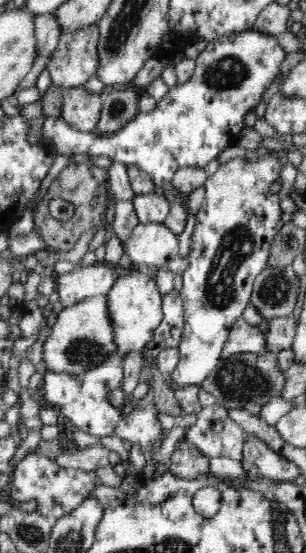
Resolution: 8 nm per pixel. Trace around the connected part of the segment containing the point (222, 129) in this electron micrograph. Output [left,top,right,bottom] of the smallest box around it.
[43,29,286,189]

